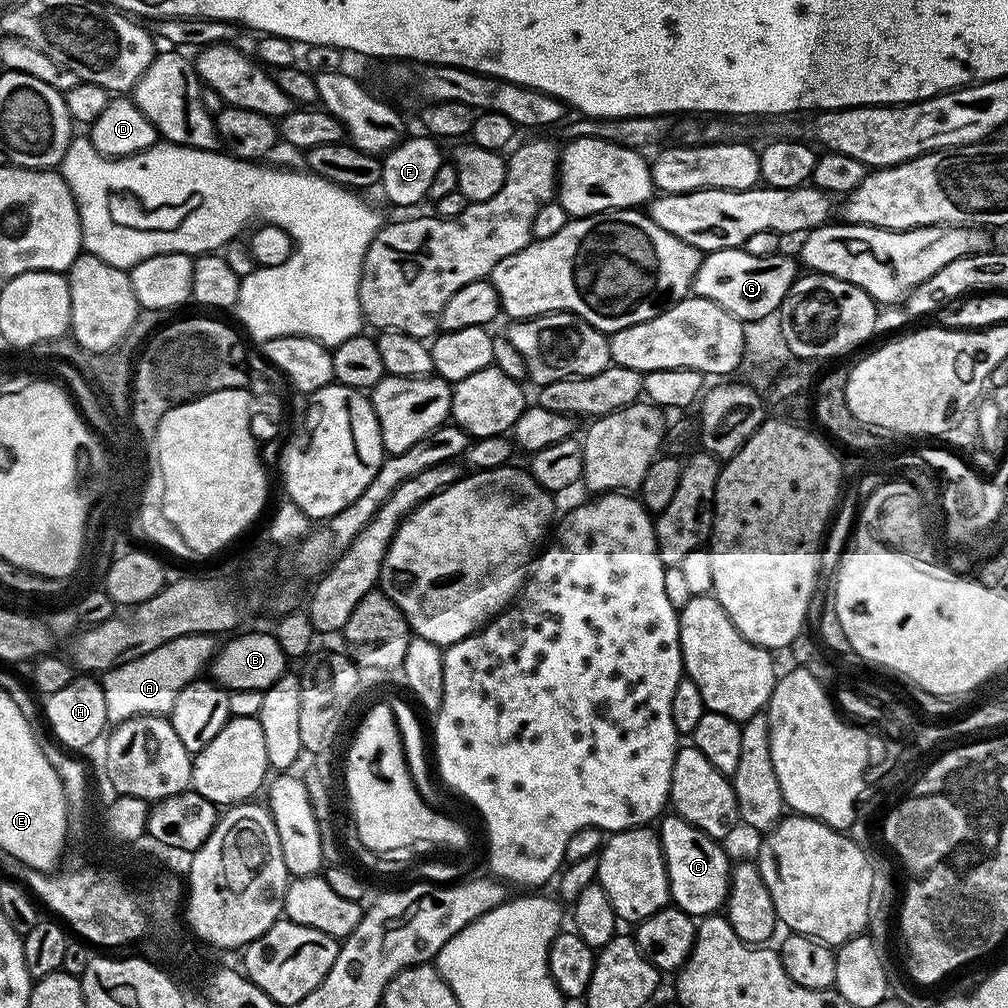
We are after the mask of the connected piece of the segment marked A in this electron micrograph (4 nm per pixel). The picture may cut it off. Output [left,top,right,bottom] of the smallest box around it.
[102,634,218,725]

